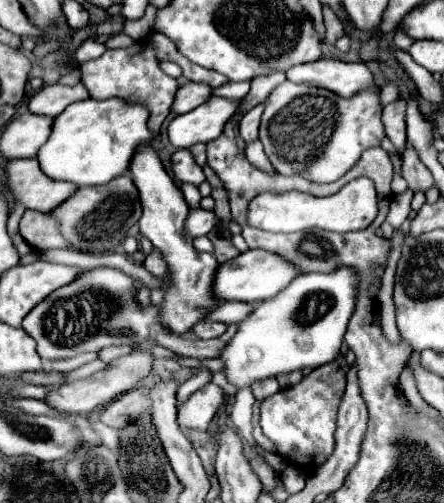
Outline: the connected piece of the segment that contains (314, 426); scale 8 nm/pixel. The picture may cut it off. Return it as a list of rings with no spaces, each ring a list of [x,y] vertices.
[[[341,354],[339,360],[315,368],[297,386],[283,388],[261,402],[259,424],[263,434],[277,446],[279,456],[307,470],[319,468],[327,460],[327,456],[331,456],[335,448],[333,434],[335,434],[337,408],[345,392],[347,370],[349,368],[345,364],[345,356]]]

